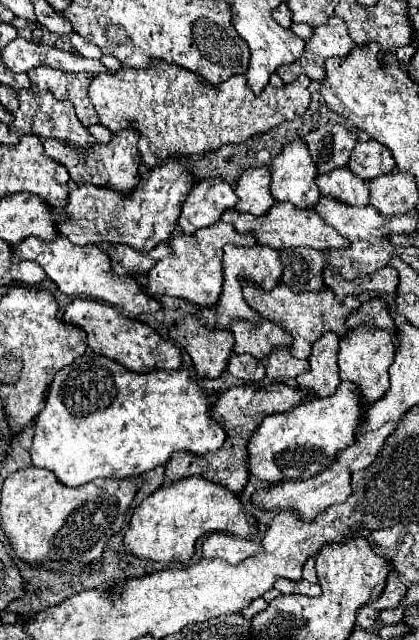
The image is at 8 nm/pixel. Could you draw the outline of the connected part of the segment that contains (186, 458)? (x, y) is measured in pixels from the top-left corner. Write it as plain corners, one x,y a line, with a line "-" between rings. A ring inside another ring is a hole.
283,382
269,384
269,386
263,386
263,388
247,384
247,386
235,386
235,388
229,388
229,390
221,392
219,398
213,404
213,416
219,422
223,422
223,426
227,430
225,444
217,452
207,452
207,454
201,454
201,456
193,456
193,454
187,454
187,452
177,452
173,458
169,458
169,464
165,466
165,480
173,482
173,480
181,480
181,478
199,474
199,476
205,476
211,482
227,486
235,494
241,494
241,490
245,488
245,484
249,480
247,444
249,444
253,432
261,426
265,416
277,414
277,412
287,412
287,410
295,408
297,404
301,404
309,398
311,398
309,390
291,388

